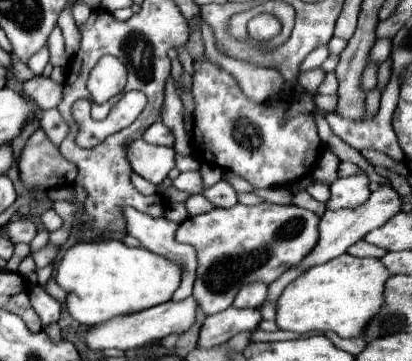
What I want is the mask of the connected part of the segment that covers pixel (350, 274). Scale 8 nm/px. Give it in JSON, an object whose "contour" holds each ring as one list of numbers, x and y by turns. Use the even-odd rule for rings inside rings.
{"contour":[[348,253,308,269,296,277,276,301,276,325,294,333,326,333,334,331,340,337,358,337,362,325,382,309,382,289,390,273,380,259,360,259]]}

